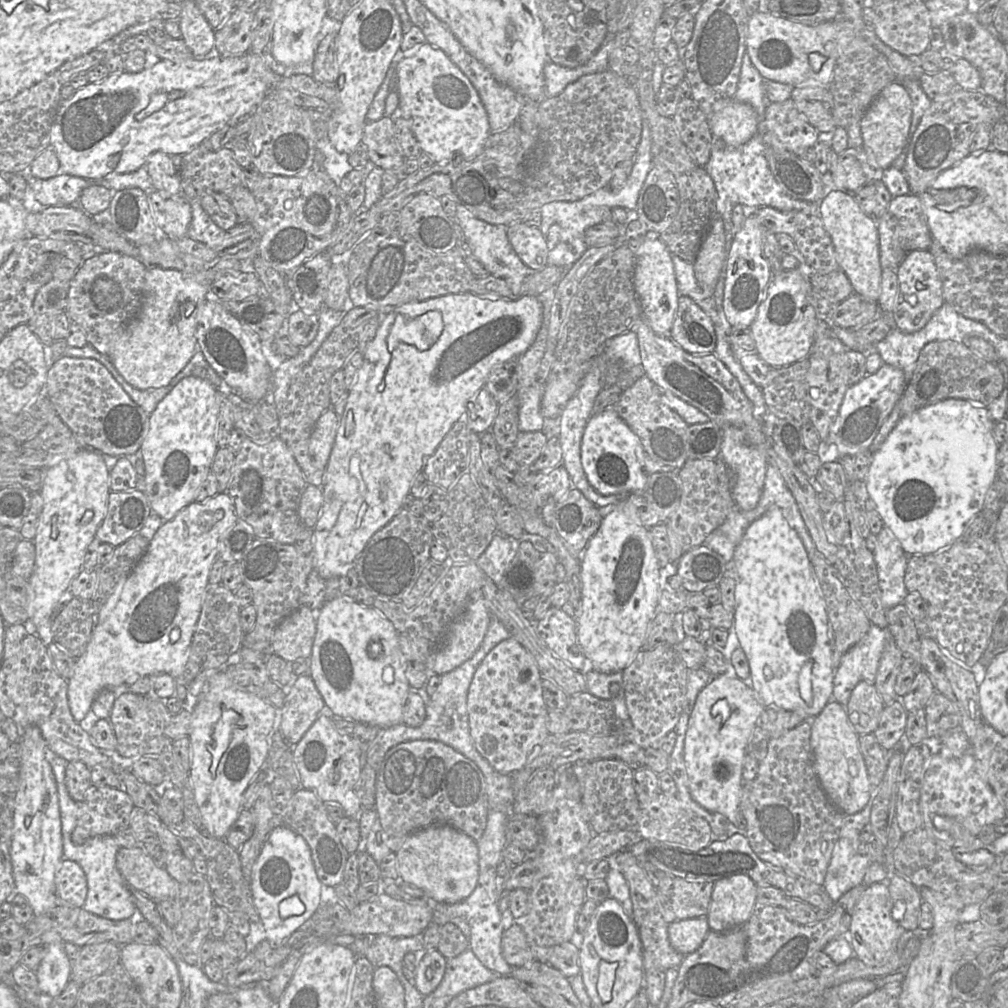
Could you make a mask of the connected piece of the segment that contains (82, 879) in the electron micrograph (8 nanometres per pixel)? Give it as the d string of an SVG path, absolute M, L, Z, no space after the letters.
M62 859L55 878L56 895L81 908L87 896L87 879L81 866L69 859Z

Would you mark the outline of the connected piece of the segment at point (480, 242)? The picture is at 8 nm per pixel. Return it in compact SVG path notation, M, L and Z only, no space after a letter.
M462 205L456 206L456 219L463 229L473 256L490 275L504 279L512 292L517 293L521 283L535 271L527 267L514 252L507 237L507 226L480 220Z

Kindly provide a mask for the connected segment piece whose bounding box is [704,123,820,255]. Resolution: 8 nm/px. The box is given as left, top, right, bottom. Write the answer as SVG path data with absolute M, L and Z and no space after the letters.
M759 123L757 134L736 148L727 147L723 141L713 137L710 159L704 168L716 188L716 217L724 224L727 255L732 243L732 210L737 204L747 208L771 207L779 211L800 211L807 215L820 216L819 202L794 199L775 180L765 157L765 144L759 132Z

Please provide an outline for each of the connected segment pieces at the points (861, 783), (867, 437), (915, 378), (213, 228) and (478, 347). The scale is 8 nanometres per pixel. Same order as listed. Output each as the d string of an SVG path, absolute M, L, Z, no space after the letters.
M831 699L820 714L810 722L810 745L813 754L813 764L821 788L832 804L844 815L851 815L861 811L870 799L870 783L865 761L859 748L859 734L855 732L850 724L845 707Z
M883 364L874 374L867 374L859 382L849 386L830 428L827 444L834 444L840 457L855 456L870 449L880 427L901 398L905 387L906 378L903 371L889 364Z
M931 341L921 349L904 397L896 408L900 410L902 418L922 407L949 398L968 400L987 407L1000 396L1003 387L1004 377L998 363L984 360L962 342Z
M199 199L190 200L192 219L187 236L194 241L205 244L209 248L220 245L226 231L216 225L204 211Z
M471 292L449 294L419 302L409 302L388 309L379 324L375 336L367 343L363 351L363 363L357 372L354 385L348 391L344 413L340 417L335 442L325 467L323 506L321 514L313 527L312 563L314 569L324 580L341 577L355 568L355 562L370 538L388 524L402 508L405 496L409 493L411 483L417 473L422 472L426 460L434 453L442 439L453 424L464 418L468 401L480 391L496 365L514 361L524 353L535 339L541 327L543 307L537 296L525 295L514 300L489 300Z

